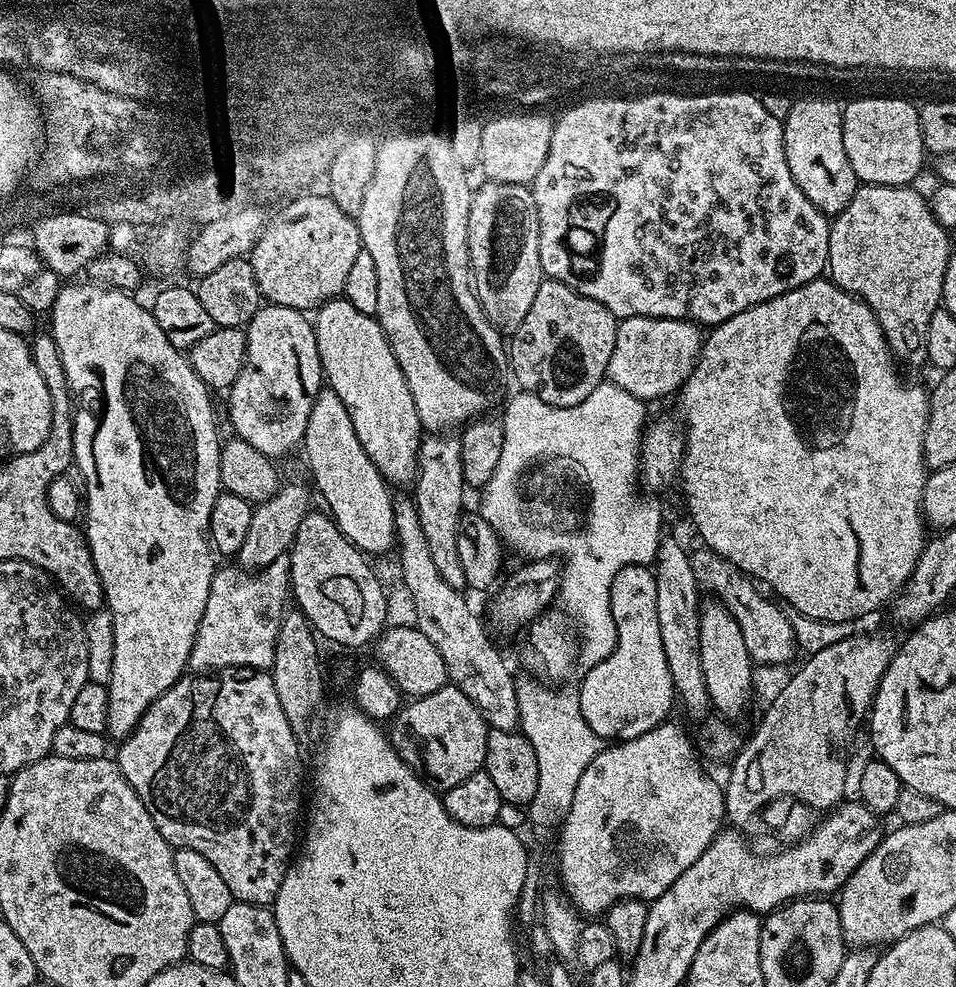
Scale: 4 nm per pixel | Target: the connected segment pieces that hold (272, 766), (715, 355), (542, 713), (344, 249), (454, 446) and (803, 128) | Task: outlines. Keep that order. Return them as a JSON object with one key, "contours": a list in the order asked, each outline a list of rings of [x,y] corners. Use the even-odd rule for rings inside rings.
{"contours":[[[[225,670],[219,674],[188,674],[181,678],[174,686],[170,686],[170,690],[163,692],[158,699],[149,706],[146,714],[142,714],[142,718],[138,722],[138,726],[130,735],[119,741],[118,748],[120,753],[114,756],[117,764],[119,764],[122,774],[126,778],[126,782],[130,782],[130,786],[138,794],[138,798],[146,806],[146,810],[150,814],[150,818],[154,818],[154,826],[158,826],[158,834],[162,834],[162,838],[166,838],[166,842],[171,844],[173,849],[185,848],[186,850],[195,850],[198,854],[202,854],[207,860],[214,865],[214,870],[218,870],[218,875],[226,881],[226,886],[230,886],[230,894],[233,901],[242,904],[263,904],[271,905],[276,899],[278,890],[282,886],[284,876],[288,873],[289,867],[294,859],[294,849],[298,844],[298,832],[296,836],[296,819],[301,819],[302,804],[300,808],[300,783],[304,780],[304,764],[300,761],[300,744],[298,734],[290,726],[290,722],[286,718],[286,710],[282,710],[282,702],[278,702],[278,690],[274,690],[274,682],[272,681],[272,673],[268,670]]],[[[817,278],[778,298],[758,302],[758,306],[750,306],[742,310],[742,314],[734,314],[734,318],[715,325],[709,332],[712,333],[707,333],[694,370],[678,392],[680,412],[684,415],[684,460],[680,464],[678,480],[684,483],[688,516],[697,534],[704,539],[703,547],[729,560],[753,581],[769,584],[793,613],[801,612],[812,620],[844,624],[847,620],[860,620],[878,611],[904,587],[924,552],[924,435],[929,389],[907,384],[896,373],[897,361],[888,349],[886,338],[870,308],[856,296],[843,292],[828,278]]],[[[535,678],[521,679],[516,685],[519,731],[534,746],[538,758],[538,794],[526,806],[528,820],[536,828],[552,828],[564,820],[574,799],[578,780],[602,749],[600,737],[586,726],[580,698],[575,691],[555,692],[555,687]]],[[[311,194],[290,199],[280,209],[281,212],[273,220],[271,217],[265,223],[264,233],[260,235],[250,253],[254,278],[258,282],[261,297],[267,303],[297,308],[299,312],[307,313],[319,308],[325,300],[337,299],[343,293],[354,258],[358,258],[362,250],[360,226],[353,217],[346,215],[328,194]]],[[[428,434],[421,439],[420,453],[416,459],[415,488],[418,522],[422,522],[422,530],[426,533],[426,546],[430,546],[430,558],[434,558],[434,567],[438,574],[442,574],[445,582],[450,582],[450,586],[463,589],[466,573],[458,558],[458,522],[466,511],[466,485],[462,474],[462,450],[455,435]]],[[[812,96],[809,100],[797,99],[790,114],[784,121],[784,149],[790,174],[798,182],[798,190],[814,202],[814,206],[831,218],[837,216],[854,198],[858,181],[846,158],[846,146],[842,146],[842,111],[841,101],[823,100]]]]}

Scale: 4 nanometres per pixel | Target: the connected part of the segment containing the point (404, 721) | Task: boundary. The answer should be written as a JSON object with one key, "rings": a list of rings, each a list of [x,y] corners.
{"rings":[[[450,682],[434,690],[434,694],[409,699],[390,727],[390,739],[396,751],[437,790],[458,786],[458,782],[466,782],[470,774],[483,769],[490,731],[488,723],[480,708]]]}

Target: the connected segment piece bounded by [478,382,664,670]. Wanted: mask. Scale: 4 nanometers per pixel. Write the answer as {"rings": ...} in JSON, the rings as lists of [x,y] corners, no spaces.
{"rings":[[[607,382],[598,385],[578,406],[569,408],[550,406],[523,390],[517,393],[509,398],[508,405],[507,400],[503,405],[502,458],[498,470],[494,470],[494,478],[479,493],[478,511],[511,551],[513,548],[521,552],[529,561],[555,557],[560,562],[558,600],[564,603],[563,611],[574,618],[579,667],[591,670],[610,658],[616,649],[616,627],[610,610],[610,586],[614,578],[626,566],[651,565],[660,549],[664,512],[656,498],[636,493],[646,404]]]}

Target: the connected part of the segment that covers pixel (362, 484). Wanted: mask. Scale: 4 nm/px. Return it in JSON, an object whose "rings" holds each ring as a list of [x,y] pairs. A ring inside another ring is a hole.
{"rings":[[[321,390],[316,396],[314,406],[310,410],[310,422],[306,422],[306,434],[302,441],[302,453],[308,459],[308,468],[312,471],[311,483],[316,483],[315,491],[325,500],[327,511],[332,520],[342,530],[342,534],[365,554],[372,552],[393,551],[396,544],[394,530],[394,510],[392,509],[393,493],[382,473],[370,462],[366,450],[362,450],[362,442],[358,442],[358,434],[354,434],[354,422],[350,422],[350,414],[346,406],[342,406],[342,398],[331,390]]]}

